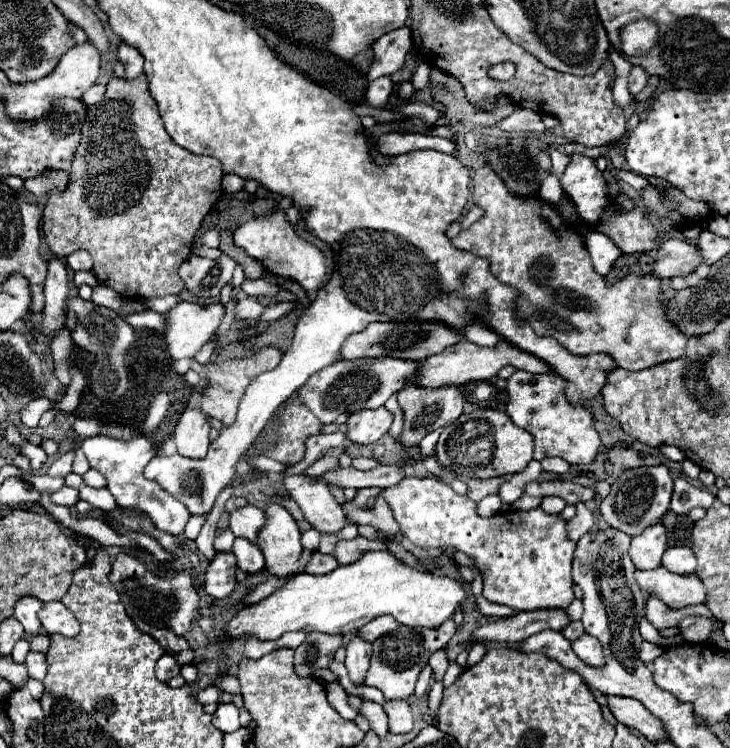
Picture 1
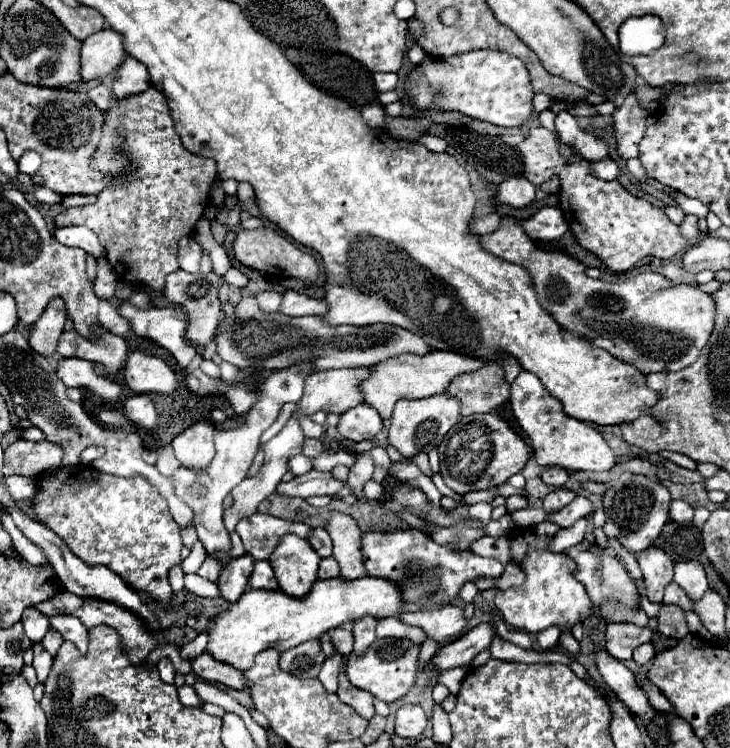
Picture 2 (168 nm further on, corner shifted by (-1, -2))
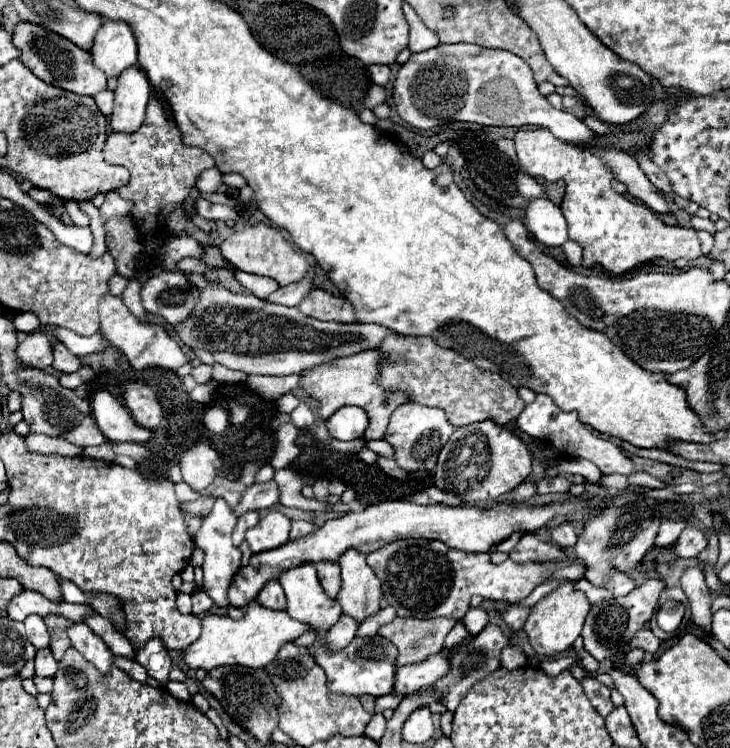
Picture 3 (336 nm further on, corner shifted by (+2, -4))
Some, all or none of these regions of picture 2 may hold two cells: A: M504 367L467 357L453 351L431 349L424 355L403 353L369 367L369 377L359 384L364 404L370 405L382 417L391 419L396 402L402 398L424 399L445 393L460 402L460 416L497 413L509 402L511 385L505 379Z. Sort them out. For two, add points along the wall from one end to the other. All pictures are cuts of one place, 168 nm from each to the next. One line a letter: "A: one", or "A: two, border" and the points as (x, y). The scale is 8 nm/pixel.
A: two, border (487, 364), (458, 374), (447, 385), (444, 390), (445, 392)

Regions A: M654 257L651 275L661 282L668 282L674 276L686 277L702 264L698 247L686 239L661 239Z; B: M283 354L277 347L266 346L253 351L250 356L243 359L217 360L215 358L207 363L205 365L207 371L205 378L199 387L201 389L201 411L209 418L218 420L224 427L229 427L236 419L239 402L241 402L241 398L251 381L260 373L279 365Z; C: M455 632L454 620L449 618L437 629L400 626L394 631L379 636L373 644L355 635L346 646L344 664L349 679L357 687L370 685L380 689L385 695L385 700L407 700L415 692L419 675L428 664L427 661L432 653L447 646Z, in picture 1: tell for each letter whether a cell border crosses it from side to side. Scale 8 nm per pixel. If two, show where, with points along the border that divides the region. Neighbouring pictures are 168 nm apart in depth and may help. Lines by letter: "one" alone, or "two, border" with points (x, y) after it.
A: one
B: one
C: two, border (372, 644), (369, 666), (365, 675), (366, 684)

